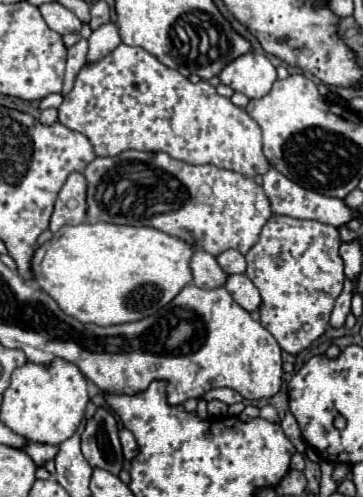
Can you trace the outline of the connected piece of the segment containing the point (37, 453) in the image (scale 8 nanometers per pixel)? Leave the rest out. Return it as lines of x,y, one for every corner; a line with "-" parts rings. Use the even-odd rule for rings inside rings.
28,444
24,448
24,452
28,452
32,456
32,460
38,464
38,466
44,466
46,460
52,460
58,452
58,446
48,446
48,444

